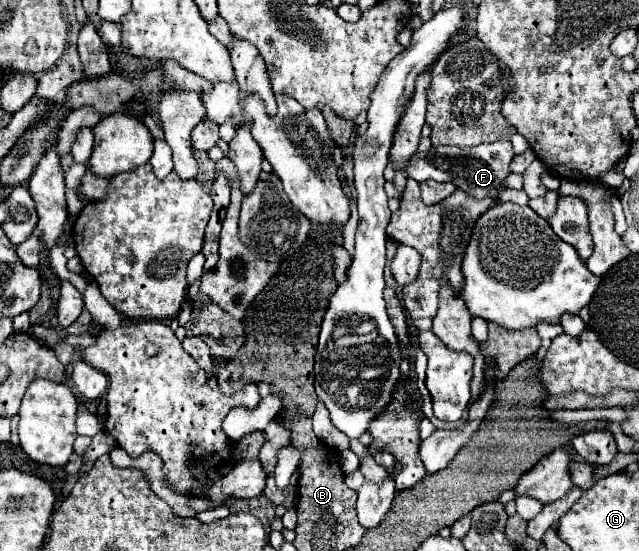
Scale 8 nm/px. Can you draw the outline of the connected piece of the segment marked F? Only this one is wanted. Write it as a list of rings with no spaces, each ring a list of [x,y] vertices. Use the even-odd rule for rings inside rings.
[[[492,142],[492,144],[482,144],[482,146],[472,146],[472,148],[458,148],[458,146],[438,146],[430,148],[422,154],[416,154],[408,162],[408,178],[414,178],[416,182],[426,182],[426,180],[436,180],[436,182],[452,182],[458,190],[464,194],[482,200],[482,198],[492,198],[498,200],[500,192],[506,190],[504,180],[512,174],[510,164],[514,160],[514,150],[510,142]]]

